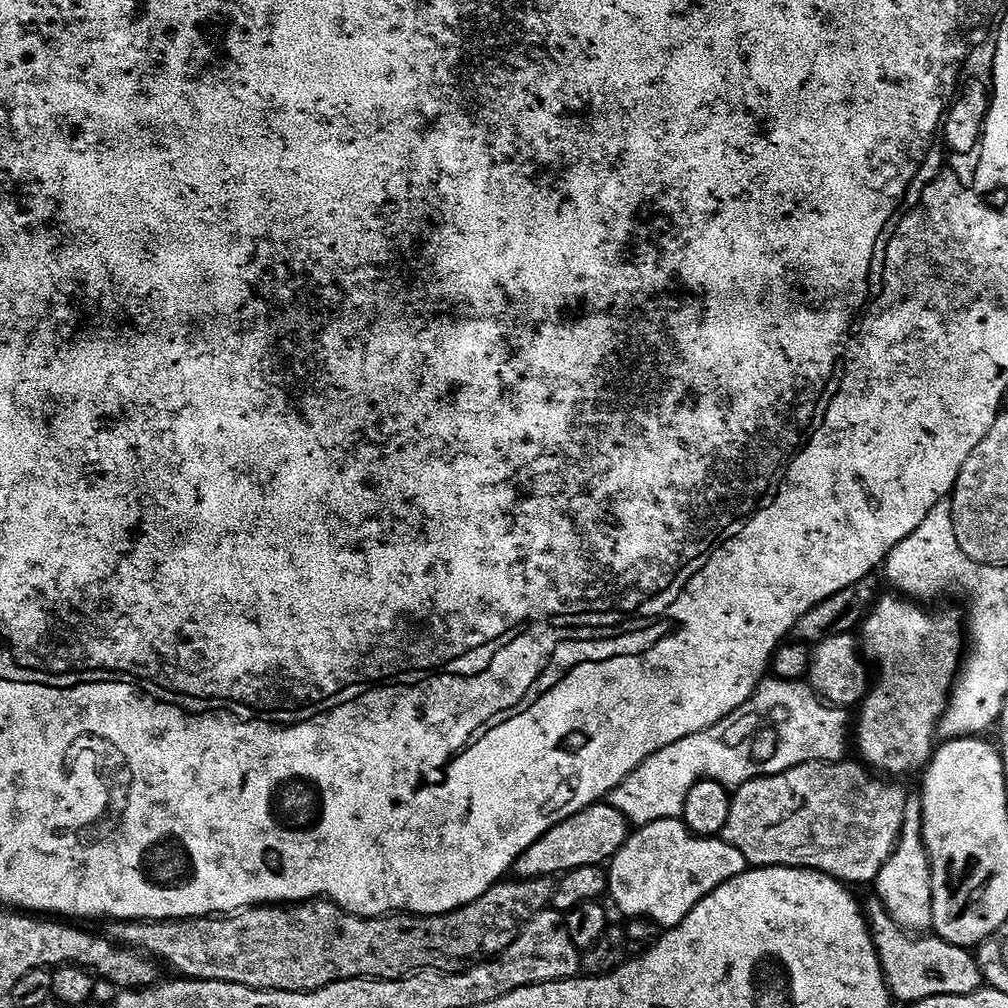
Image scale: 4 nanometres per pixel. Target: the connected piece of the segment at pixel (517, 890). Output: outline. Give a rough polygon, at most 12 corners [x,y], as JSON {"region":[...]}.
{"region":[[505,879],[444,916],[327,898],[106,935],[189,980],[313,992],[466,972],[552,903]]}

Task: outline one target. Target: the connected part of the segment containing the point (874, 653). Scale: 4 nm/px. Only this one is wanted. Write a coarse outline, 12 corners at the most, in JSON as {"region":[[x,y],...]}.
{"region":[[881,595],[858,629],[884,677],[854,744],[888,778],[932,759],[966,652],[952,608]]}

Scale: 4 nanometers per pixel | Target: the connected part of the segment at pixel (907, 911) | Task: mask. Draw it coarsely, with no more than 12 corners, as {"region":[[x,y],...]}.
{"region":[[919,795],[874,881],[898,927],[932,928],[932,867]]}

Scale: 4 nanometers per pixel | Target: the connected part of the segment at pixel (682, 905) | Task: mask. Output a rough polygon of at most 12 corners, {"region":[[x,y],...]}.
{"region":[[683,819],[645,824],[606,868],[625,917],[676,928],[748,871]]}

